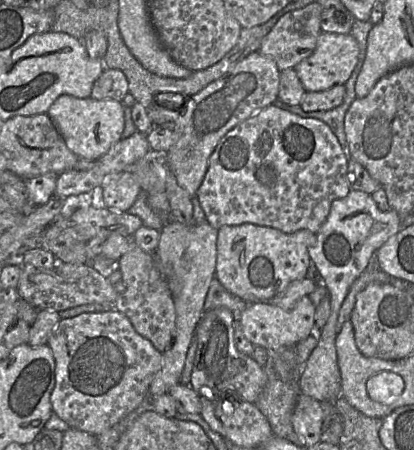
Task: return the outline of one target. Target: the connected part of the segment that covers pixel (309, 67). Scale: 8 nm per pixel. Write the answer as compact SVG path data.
M321 32L313 53L293 69L306 92L319 92L335 85L344 85L358 63L359 46L351 34Z

